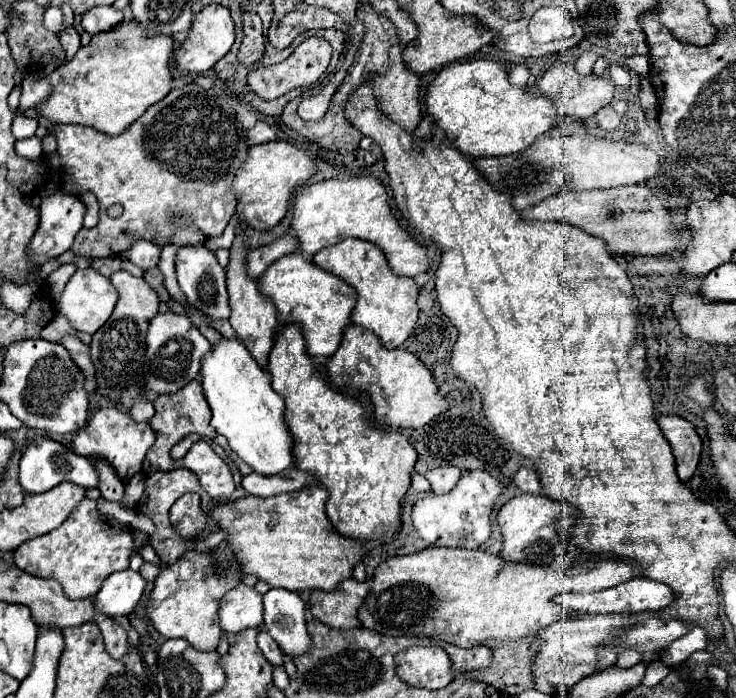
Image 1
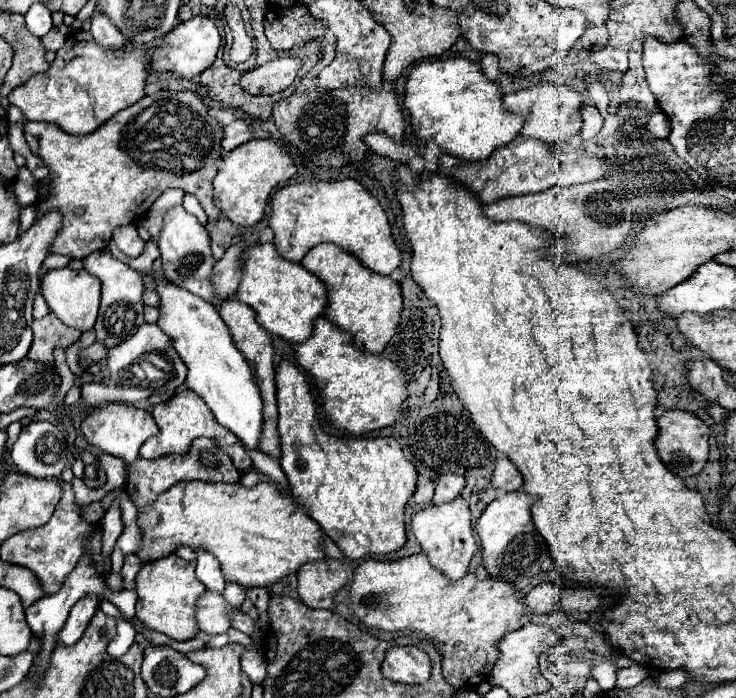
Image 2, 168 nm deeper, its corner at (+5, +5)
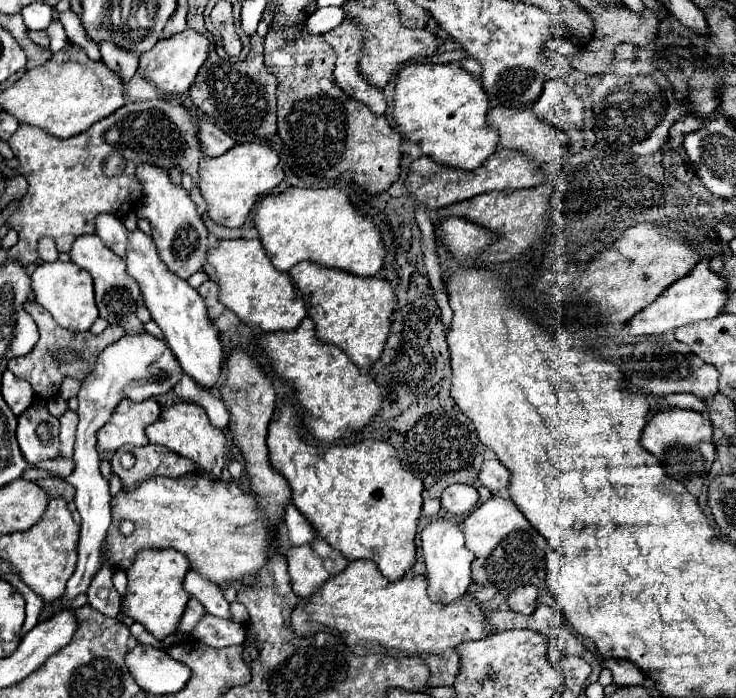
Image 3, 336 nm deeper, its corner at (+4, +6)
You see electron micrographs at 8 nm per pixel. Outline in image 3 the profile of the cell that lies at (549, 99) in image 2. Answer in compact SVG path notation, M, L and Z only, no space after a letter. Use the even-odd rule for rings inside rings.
M497 105L489 111L489 125L495 127L501 135L499 139L499 149L503 147L513 147L513 149L519 149L523 153L527 153L529 157L533 157L535 161L539 163L549 163L549 161L555 161L559 159L565 149L567 149L567 133L561 131L559 127L555 127L553 123L545 121L545 119L539 119L531 107L525 107L525 109L511 109L511 107L503 107L503 105Z

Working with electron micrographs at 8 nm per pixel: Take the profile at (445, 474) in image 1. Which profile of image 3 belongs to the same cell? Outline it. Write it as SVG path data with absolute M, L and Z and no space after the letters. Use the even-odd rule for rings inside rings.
M449 485L443 495L441 495L441 505L447 513L453 515L461 515L461 513L469 513L475 509L479 499L479 493L473 485Z

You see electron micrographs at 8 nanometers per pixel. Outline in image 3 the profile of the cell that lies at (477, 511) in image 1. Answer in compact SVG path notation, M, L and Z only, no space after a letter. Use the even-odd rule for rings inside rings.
M439 517L437 521L431 521L421 531L421 549L427 565L427 579L429 579L429 597L435 603L451 603L465 595L469 583L471 583L471 563L475 555L465 547L463 529L459 523Z

